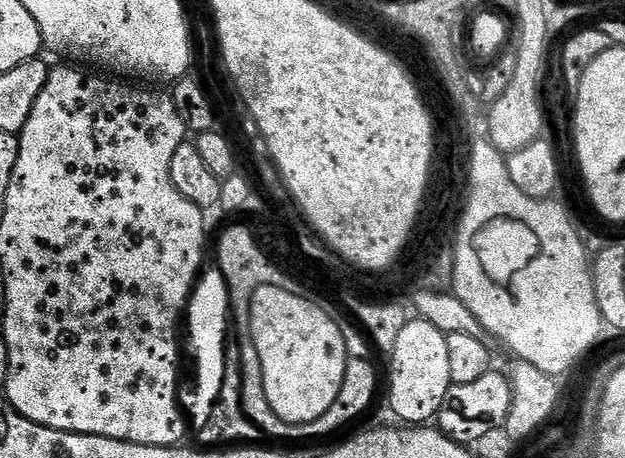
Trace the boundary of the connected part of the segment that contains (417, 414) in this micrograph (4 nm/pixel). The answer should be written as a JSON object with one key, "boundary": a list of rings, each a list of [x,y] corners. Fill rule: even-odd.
{"boundary":[[[419,318],[409,319],[396,336],[390,353],[392,373],[388,376],[388,404],[397,421],[408,426],[424,426],[435,421],[440,407],[453,383],[450,378],[450,361],[446,336],[438,326]]]}

